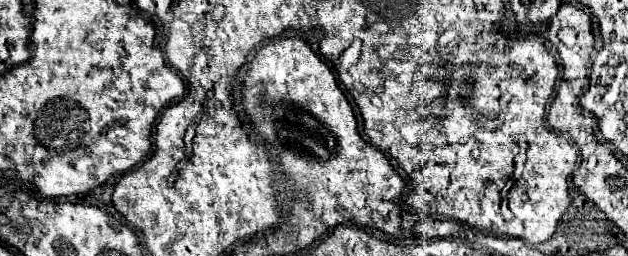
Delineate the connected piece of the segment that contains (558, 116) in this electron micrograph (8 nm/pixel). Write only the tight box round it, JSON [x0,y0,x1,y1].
[548,87,596,133]

